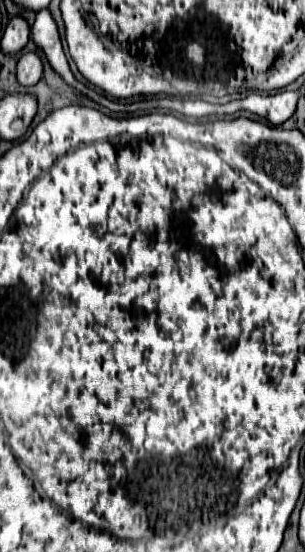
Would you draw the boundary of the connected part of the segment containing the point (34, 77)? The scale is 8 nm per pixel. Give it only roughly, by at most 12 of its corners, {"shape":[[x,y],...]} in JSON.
{"shape":[[24,53],[16,63],[20,85],[36,85],[42,77],[38,53]]}

